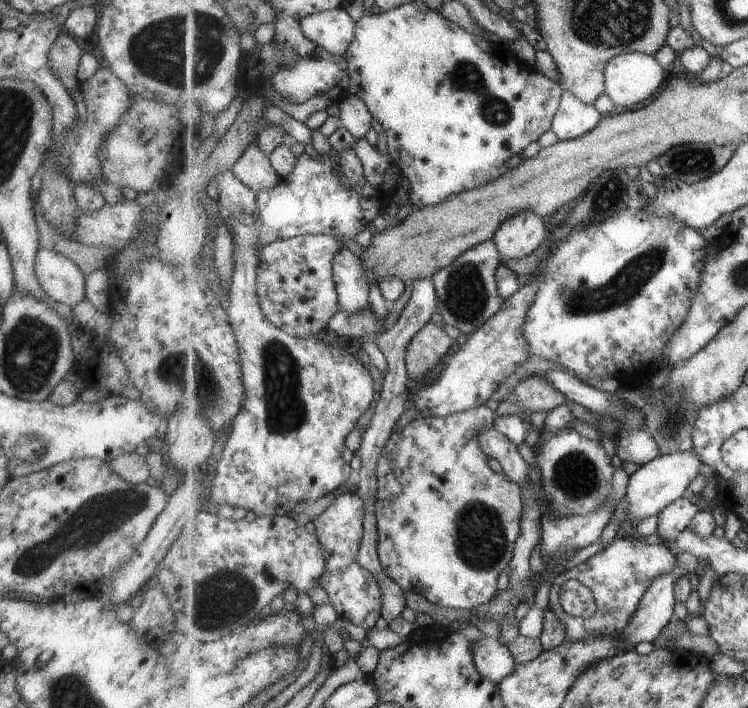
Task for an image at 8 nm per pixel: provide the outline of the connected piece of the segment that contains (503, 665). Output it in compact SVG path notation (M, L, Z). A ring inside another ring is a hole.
M483 637L475 641L473 652L476 655L477 670L497 685L509 678L509 674L513 674L517 668L517 660L512 652L496 638Z

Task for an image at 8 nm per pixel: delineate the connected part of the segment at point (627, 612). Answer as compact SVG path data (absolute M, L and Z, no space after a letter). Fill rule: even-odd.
M637 535L617 538L605 550L597 552L585 562L561 572L555 578L550 593L550 610L557 614L557 618L565 624L567 640L571 642L585 642L587 638L625 638L629 634L629 626L641 608L645 594L657 576L671 572L677 564L677 558L662 542L647 545L637 540ZM574 579L588 587L594 594L595 613L590 618L574 618L569 616L561 606L561 588L567 580Z

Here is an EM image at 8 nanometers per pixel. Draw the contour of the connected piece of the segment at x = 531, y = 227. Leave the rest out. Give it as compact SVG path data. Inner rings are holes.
M517 214L497 230L493 242L506 259L525 259L530 256L547 236L545 220L539 214Z

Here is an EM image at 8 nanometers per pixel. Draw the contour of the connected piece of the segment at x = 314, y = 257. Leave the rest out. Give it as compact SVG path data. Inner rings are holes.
M317 234L280 239L260 252L257 289L265 317L297 338L320 335L341 311L334 280L334 262L349 241L336 235Z

